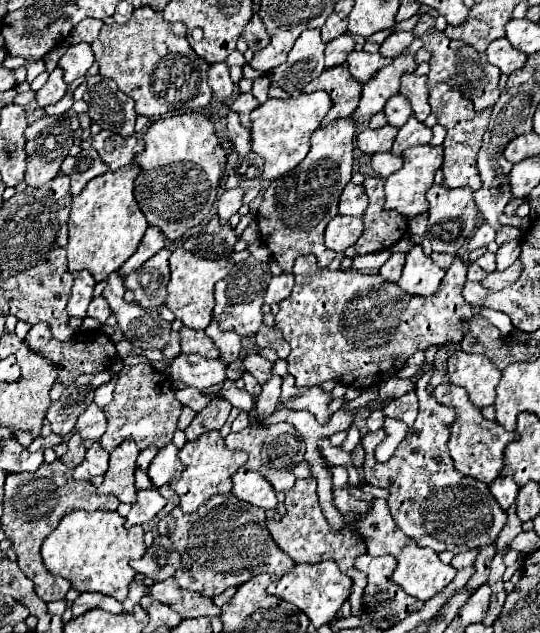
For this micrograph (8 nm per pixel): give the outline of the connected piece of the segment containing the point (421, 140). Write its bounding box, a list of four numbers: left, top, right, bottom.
[390,115,432,155]

